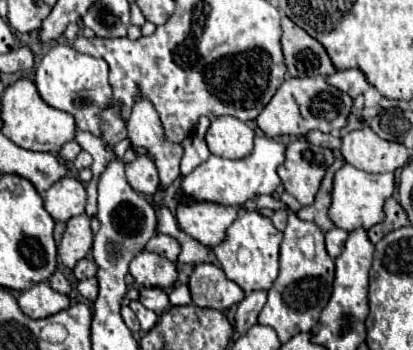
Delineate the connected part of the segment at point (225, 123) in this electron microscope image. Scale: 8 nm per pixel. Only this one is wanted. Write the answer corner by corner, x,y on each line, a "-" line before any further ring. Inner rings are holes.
222,116
212,120
206,132
206,144
214,156
236,160
248,156
254,148
254,132
246,122

